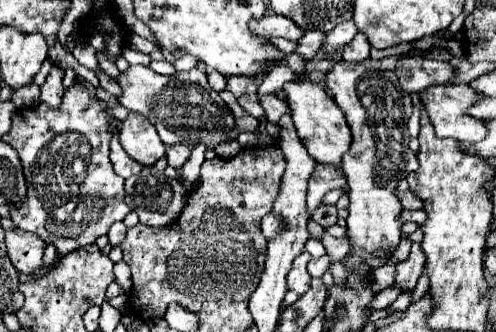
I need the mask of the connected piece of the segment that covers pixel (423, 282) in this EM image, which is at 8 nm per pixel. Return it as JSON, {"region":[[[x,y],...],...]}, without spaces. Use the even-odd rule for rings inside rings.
{"region":[[[423,273],[419,278],[419,282],[417,283],[415,290],[413,290],[413,294],[411,294],[411,304],[413,304],[413,302],[419,302],[419,300],[425,296],[428,288],[429,277],[426,273]]]}

